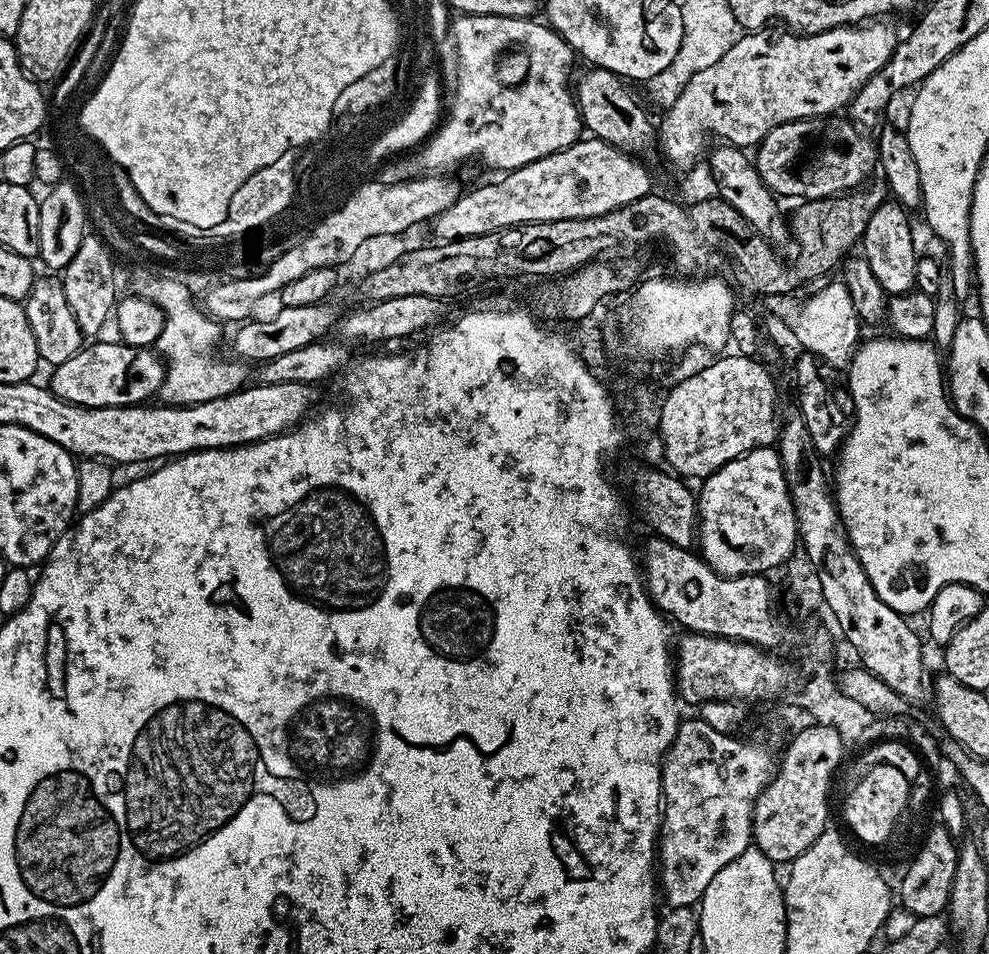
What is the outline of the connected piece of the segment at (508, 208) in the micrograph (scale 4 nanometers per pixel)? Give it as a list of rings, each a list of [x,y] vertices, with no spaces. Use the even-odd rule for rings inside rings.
[[[581,138],[569,148],[563,148],[554,154],[546,154],[546,158],[538,158],[526,166],[503,173],[497,184],[480,184],[469,192],[467,189],[452,205],[442,210],[442,214],[438,214],[435,220],[431,221],[430,228],[437,241],[447,242],[501,232],[503,228],[518,228],[522,224],[537,224],[551,220],[585,220],[601,216],[653,191],[652,176],[644,164],[647,163],[610,146],[605,140]]]

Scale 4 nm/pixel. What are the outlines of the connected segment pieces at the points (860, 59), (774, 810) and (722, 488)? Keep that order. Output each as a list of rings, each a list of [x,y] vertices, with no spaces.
[[[873,18],[867,22],[861,22],[855,26],[845,26],[842,28],[831,28],[825,32],[813,32],[811,34],[797,34],[792,30],[783,30],[779,32],[776,26],[765,26],[759,30],[749,31],[747,34],[741,35],[738,42],[734,42],[713,65],[700,68],[692,77],[683,84],[679,89],[679,96],[672,104],[667,105],[664,121],[658,124],[658,144],[662,149],[662,156],[669,160],[674,167],[680,170],[687,170],[692,167],[698,160],[703,157],[706,152],[704,143],[707,142],[708,136],[717,136],[717,141],[732,144],[736,148],[743,150],[751,149],[753,146],[759,145],[760,141],[766,138],[766,134],[770,134],[770,130],[774,130],[774,126],[782,126],[791,120],[806,120],[809,118],[819,118],[822,116],[830,116],[839,113],[839,108],[847,109],[851,105],[854,94],[863,84],[868,81],[875,72],[880,72],[882,66],[886,66],[886,62],[894,54],[898,43],[898,35],[896,36],[896,28],[884,18]]]
[[[814,723],[808,728],[793,733],[785,752],[781,755],[771,782],[756,799],[752,815],[752,834],[755,847],[760,848],[773,863],[793,862],[828,827],[828,788],[830,780],[839,766],[846,747],[840,734],[832,726]]]
[[[775,447],[750,450],[703,477],[701,484],[698,552],[715,572],[723,576],[759,576],[792,560],[800,531]]]

